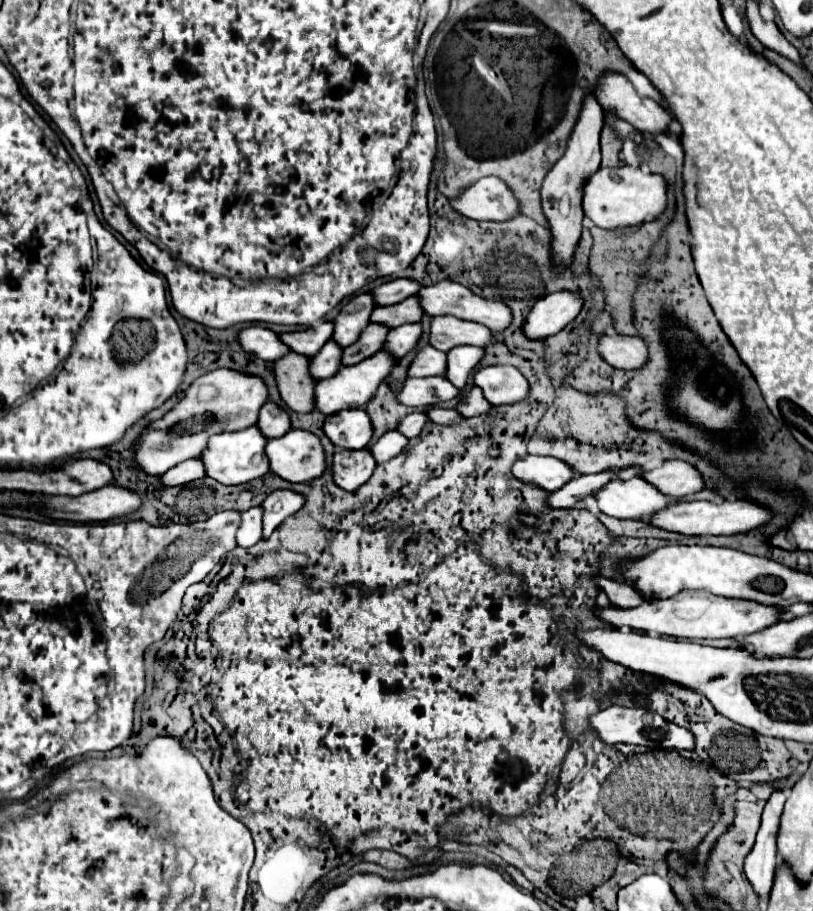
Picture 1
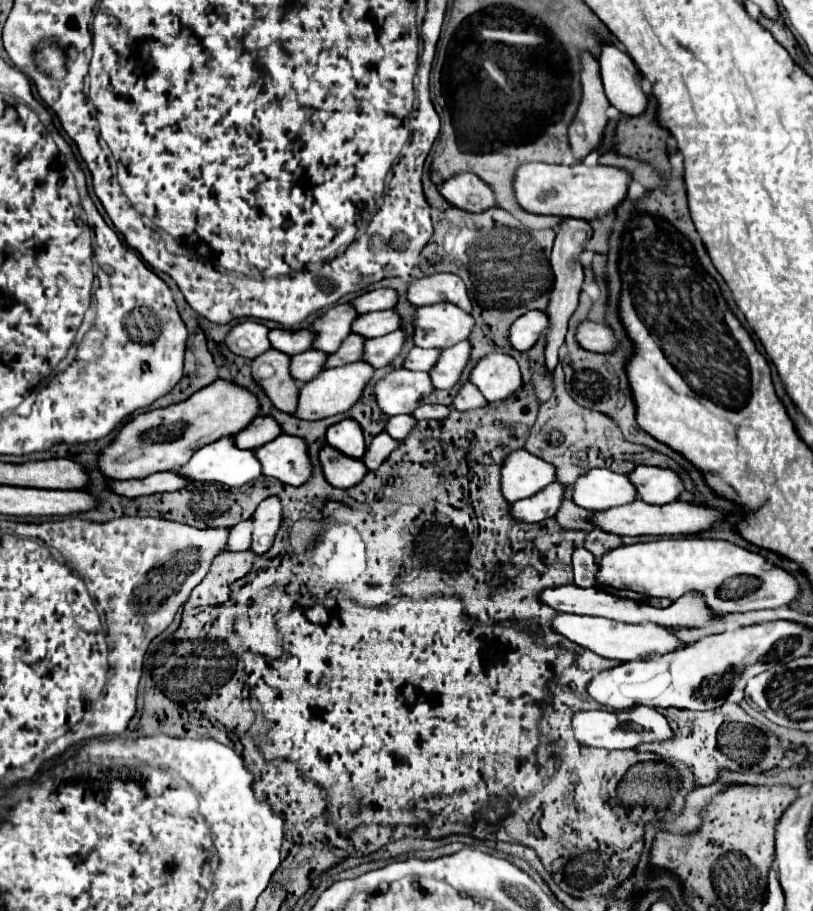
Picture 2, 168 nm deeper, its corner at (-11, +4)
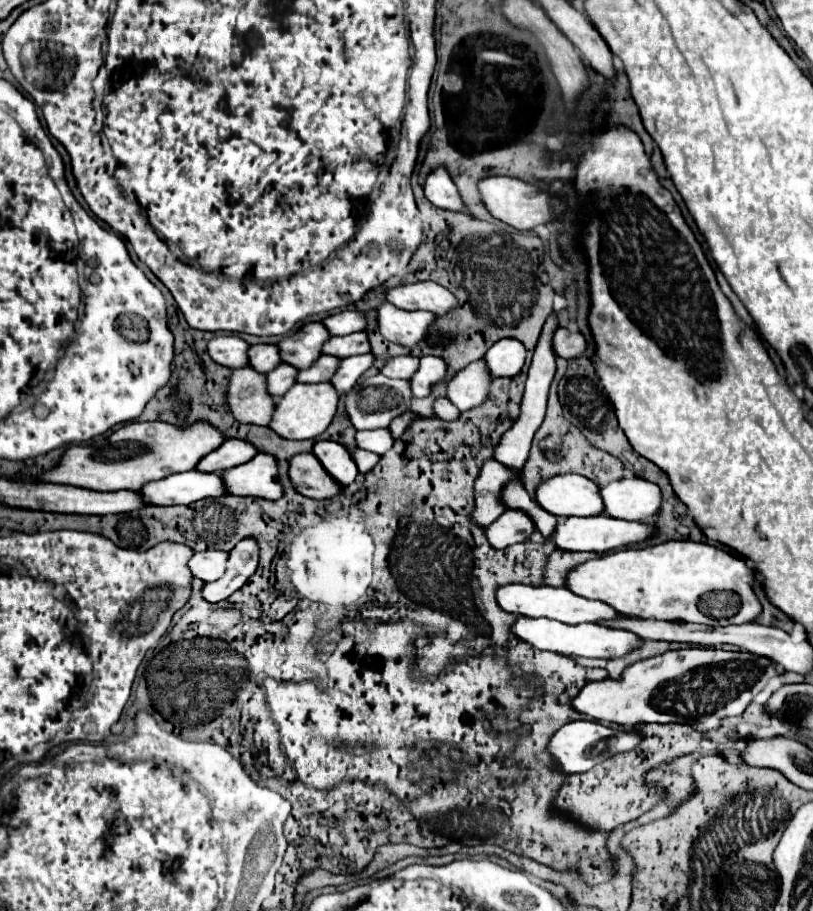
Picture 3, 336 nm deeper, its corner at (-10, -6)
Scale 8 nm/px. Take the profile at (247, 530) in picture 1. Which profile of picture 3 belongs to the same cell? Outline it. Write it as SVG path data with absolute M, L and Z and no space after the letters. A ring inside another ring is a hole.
M201 551L191 557L189 567L191 573L203 581L215 581L225 573L227 567L227 551Z

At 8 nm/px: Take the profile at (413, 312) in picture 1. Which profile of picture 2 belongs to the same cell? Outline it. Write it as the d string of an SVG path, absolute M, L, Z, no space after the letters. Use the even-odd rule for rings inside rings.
M374 311L362 317L356 317L352 325L352 333L362 335L366 339L382 337L400 327L400 317L394 311Z

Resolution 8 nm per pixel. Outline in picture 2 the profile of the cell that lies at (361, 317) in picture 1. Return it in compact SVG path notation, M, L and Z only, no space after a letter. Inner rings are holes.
M348 303L330 307L312 323L312 329L316 329L318 333L316 341L312 343L312 349L328 355L334 353L340 347L340 343L350 335L350 327L356 317L356 311Z

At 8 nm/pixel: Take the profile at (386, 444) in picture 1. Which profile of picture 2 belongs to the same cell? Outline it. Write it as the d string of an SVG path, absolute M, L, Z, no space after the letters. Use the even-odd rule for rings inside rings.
M378 433L374 439L372 439L372 443L366 447L366 453L364 453L364 457L362 457L362 461L364 461L364 465L368 467L368 469L378 469L382 463L384 463L384 459L392 453L392 449L396 449L398 447L398 441L394 441L388 433Z

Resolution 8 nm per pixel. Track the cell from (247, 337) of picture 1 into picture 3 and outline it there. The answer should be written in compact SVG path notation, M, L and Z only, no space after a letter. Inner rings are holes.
M237 335L215 337L207 345L211 359L223 367L229 367L229 369L239 369L239 367L249 365L249 355L247 355L249 347L251 345Z

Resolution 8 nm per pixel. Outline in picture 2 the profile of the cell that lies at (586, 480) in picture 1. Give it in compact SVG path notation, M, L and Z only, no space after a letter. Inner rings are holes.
M552 483L538 491L534 497L520 499L510 505L512 519L520 523L540 523L544 519L554 517L560 507L560 501L568 495L568 489L560 483Z

